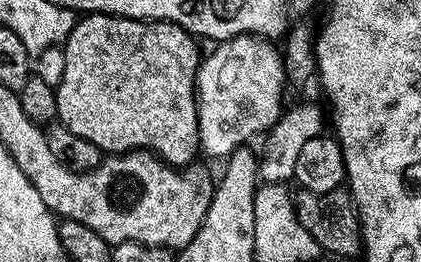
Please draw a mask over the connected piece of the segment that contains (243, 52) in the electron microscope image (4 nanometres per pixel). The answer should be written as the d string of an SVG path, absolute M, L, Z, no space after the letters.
M236 35L218 42L208 56L200 60L195 78L198 101L198 131L200 150L211 157L227 158L236 148L244 146L251 137L269 130L283 114L281 101L287 91L286 64L282 54L268 40L254 35Z

